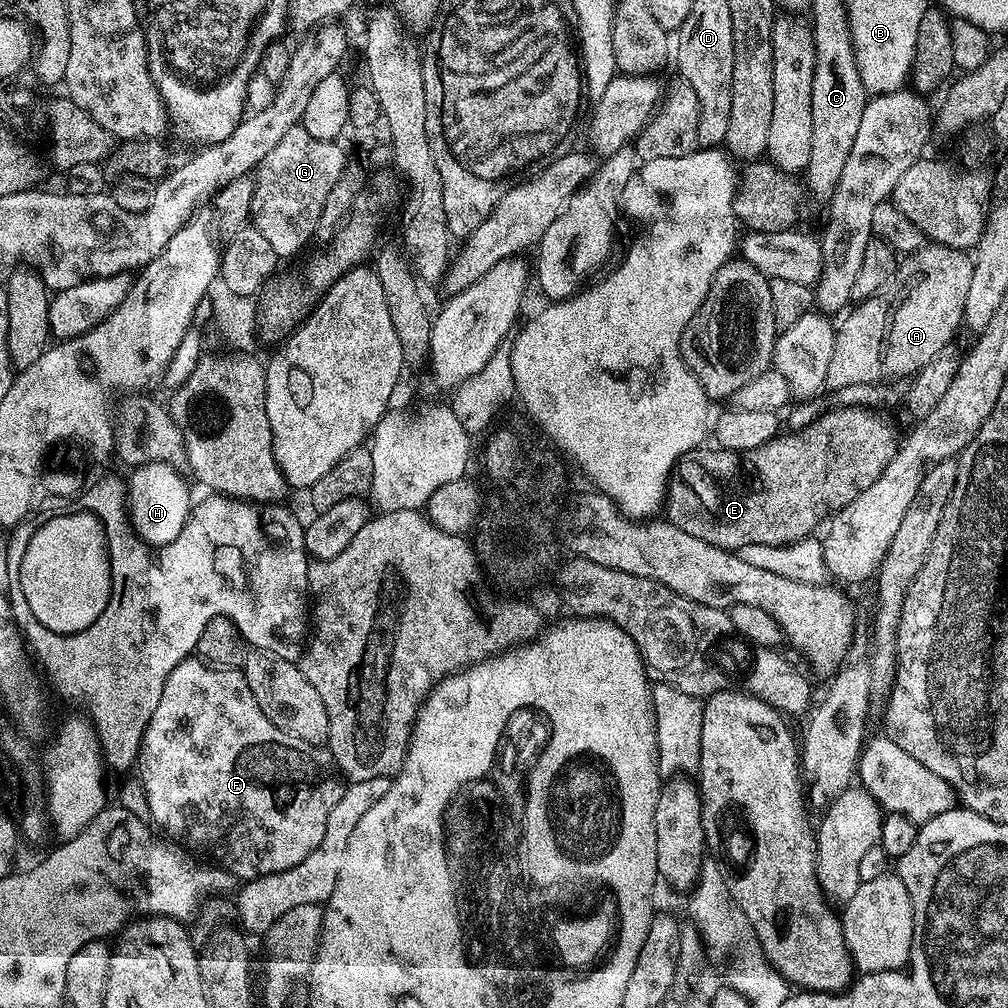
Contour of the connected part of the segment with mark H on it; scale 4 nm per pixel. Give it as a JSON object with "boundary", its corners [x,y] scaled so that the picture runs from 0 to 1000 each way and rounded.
{"boundary":[[[149,458],[130,465],[131,473],[126,473],[127,502],[131,525],[136,528],[140,536],[148,542],[158,542],[173,538],[177,530],[181,530],[181,522],[185,514],[190,509],[192,493],[182,476],[180,465],[165,458]]]}

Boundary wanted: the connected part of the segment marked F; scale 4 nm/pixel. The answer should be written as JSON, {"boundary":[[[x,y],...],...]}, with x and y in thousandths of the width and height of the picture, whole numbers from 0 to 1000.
{"boundary":[[[188,653],[177,657],[177,661],[169,665],[169,673],[165,673],[165,681],[161,681],[161,692],[141,728],[137,772],[145,784],[145,796],[149,796],[150,816],[164,830],[170,831],[188,846],[205,851],[213,860],[222,862],[227,870],[234,872],[235,869],[235,874],[245,875],[296,859],[296,855],[300,855],[300,851],[304,851],[304,847],[308,847],[315,839],[315,835],[319,835],[319,827],[323,827],[323,812],[327,812],[327,804],[331,804],[331,796],[335,796],[335,792],[341,787],[342,779],[337,778],[339,770],[332,757],[317,746],[320,745],[314,744],[309,738],[301,738],[298,734],[288,732],[288,728],[276,724],[276,720],[272,720],[272,716],[268,716],[264,708],[260,708],[260,700],[256,700],[256,692],[248,688],[248,681],[241,666],[216,663],[197,653]]]}

